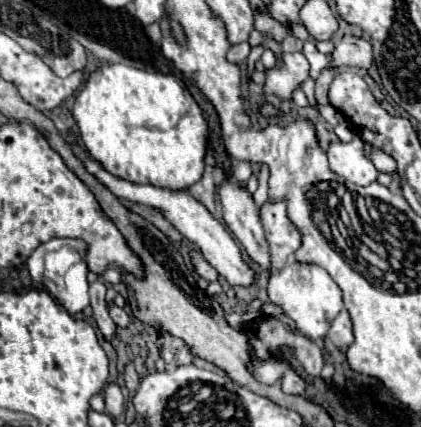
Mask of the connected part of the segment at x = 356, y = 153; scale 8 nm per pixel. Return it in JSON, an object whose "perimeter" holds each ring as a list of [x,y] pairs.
{"perimeter":[[[354,136],[354,140],[348,144],[330,144],[328,162],[332,170],[340,174],[344,180],[358,186],[368,186],[376,180],[378,170],[370,160],[364,158],[362,146],[364,142],[358,136]]]}

